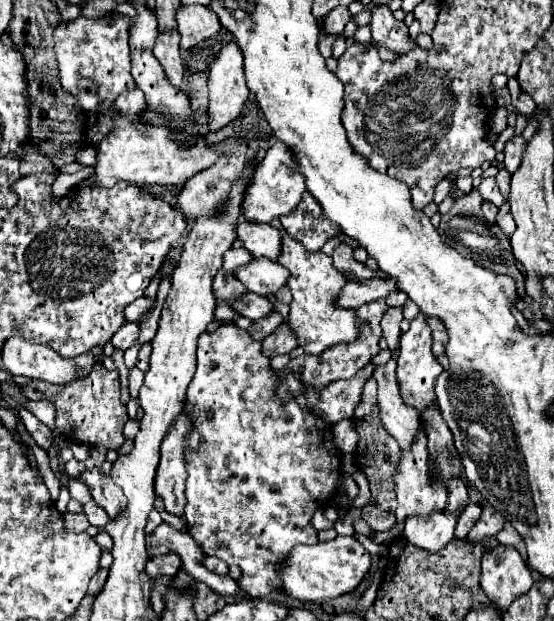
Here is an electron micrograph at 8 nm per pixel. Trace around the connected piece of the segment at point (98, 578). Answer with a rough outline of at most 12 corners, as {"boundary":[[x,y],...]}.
{"boundary":[[107,568],[99,572],[89,582],[89,594],[99,594],[107,580]]}

